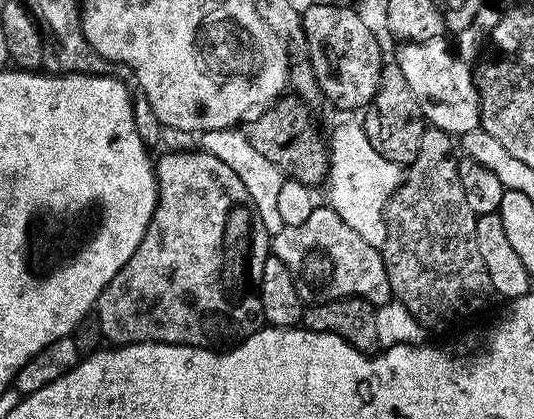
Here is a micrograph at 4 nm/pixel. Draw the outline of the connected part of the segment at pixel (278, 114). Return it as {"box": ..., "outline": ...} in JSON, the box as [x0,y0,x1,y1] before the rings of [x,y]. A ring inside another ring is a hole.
{"box":[247,96,330,188],"outline":[[[283,96],[248,123],[247,135],[251,148],[256,148],[265,159],[271,160],[271,164],[275,164],[275,168],[279,168],[286,179],[317,188],[320,182],[322,185],[326,181],[330,155],[326,139],[321,139],[309,114],[312,114],[310,107],[300,98]]]}

